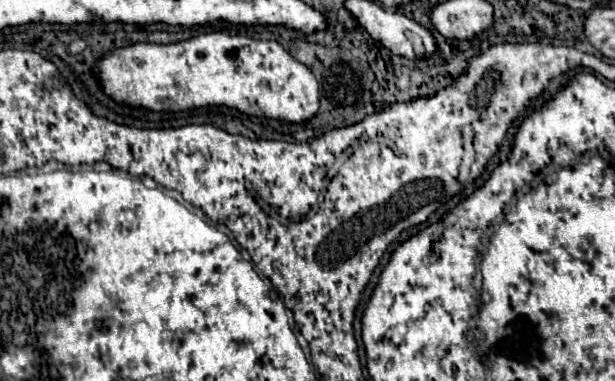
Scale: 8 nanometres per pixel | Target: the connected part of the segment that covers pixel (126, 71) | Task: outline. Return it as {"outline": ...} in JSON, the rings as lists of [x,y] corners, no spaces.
{"outline":[[[204,33],[192,37],[188,41],[170,43],[170,45],[150,45],[136,43],[130,47],[122,47],[106,55],[96,65],[96,75],[102,81],[102,89],[112,99],[132,105],[144,107],[152,111],[184,111],[192,107],[208,107],[208,105],[226,105],[234,107],[242,113],[256,117],[272,117],[280,121],[306,121],[318,113],[318,83],[312,71],[292,59],[276,41],[258,41],[250,37],[232,37],[226,33]]]}

